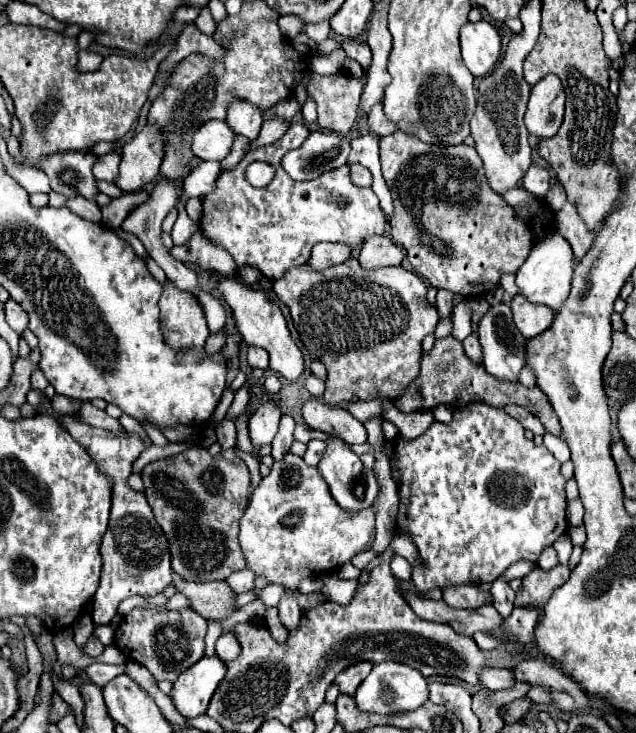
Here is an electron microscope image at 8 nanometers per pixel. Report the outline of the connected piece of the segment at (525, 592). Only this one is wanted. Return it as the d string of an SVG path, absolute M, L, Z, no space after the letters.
M557 565L551 571L543 571L539 567L531 569L523 577L523 585L519 587L515 597L515 605L539 603L539 607L543 607L551 597L553 589L563 585L569 579L569 573L571 573L569 567L563 567L563 565Z

